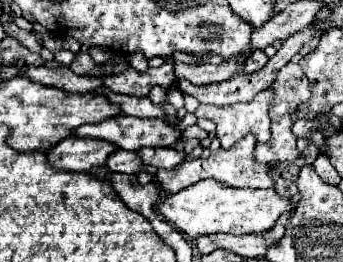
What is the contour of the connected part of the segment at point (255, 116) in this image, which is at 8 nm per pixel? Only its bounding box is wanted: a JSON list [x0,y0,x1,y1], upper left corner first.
[196,90,274,148]

